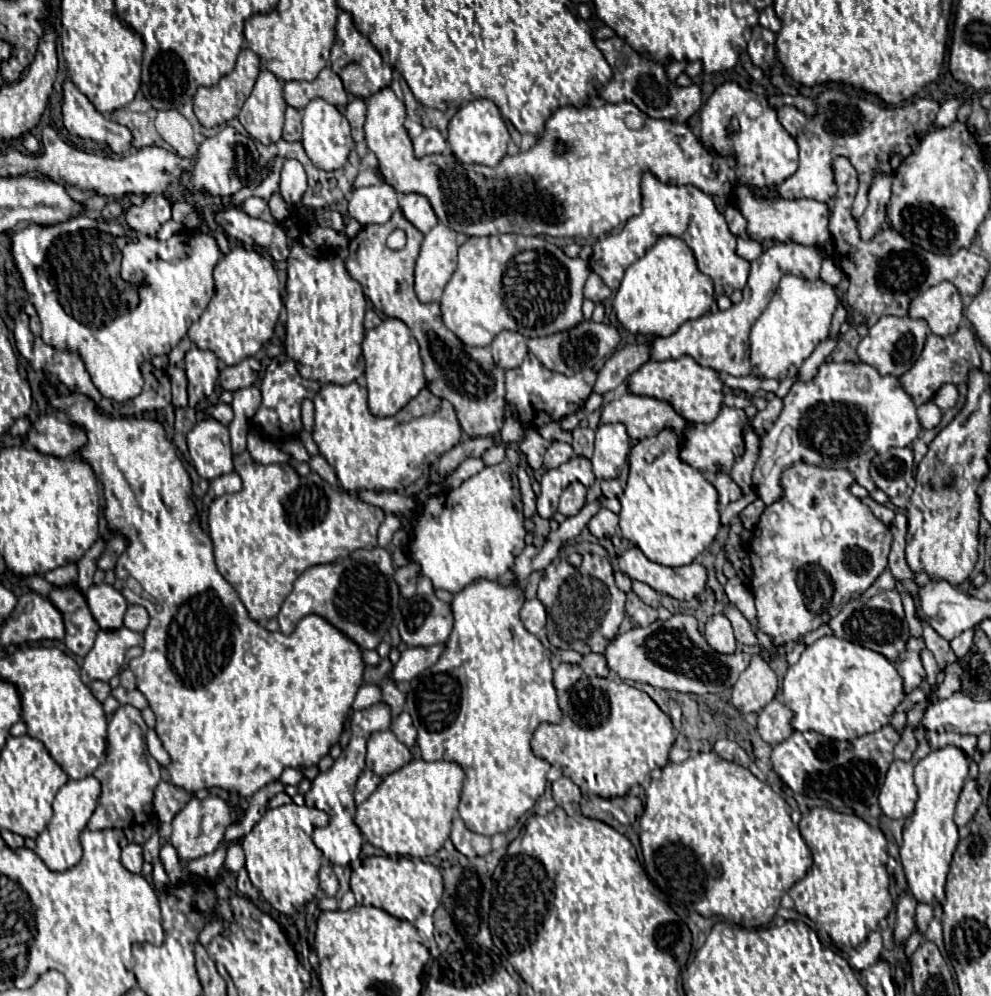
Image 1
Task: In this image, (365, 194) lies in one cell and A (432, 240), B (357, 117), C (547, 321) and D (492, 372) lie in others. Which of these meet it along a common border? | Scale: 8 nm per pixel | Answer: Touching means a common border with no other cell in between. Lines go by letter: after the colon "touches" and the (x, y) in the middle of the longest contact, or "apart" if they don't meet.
A: apart
B: apart
C: apart
D: touches (381, 223)

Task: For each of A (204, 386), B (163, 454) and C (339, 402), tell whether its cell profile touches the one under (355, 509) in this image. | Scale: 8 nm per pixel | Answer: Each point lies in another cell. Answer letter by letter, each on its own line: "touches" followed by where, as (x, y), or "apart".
A: apart
B: touches (230, 583)
C: touches (348, 491)

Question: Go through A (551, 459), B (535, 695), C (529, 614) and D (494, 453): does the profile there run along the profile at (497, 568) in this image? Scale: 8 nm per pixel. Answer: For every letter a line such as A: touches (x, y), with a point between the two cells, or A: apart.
A: apart
B: touches (477, 579)
C: apart
D: touches (496, 463)

